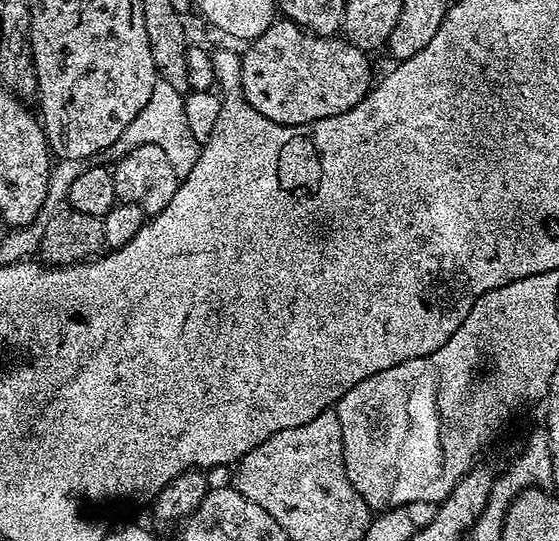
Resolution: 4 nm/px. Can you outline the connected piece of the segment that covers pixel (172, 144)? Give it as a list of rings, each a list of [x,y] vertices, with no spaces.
[[[158,79],[151,91],[151,99],[147,99],[147,107],[143,107],[143,111],[139,111],[139,115],[135,115],[135,119],[127,123],[127,131],[123,131],[123,135],[119,135],[116,143],[107,150],[108,156],[116,159],[127,155],[135,147],[154,145],[167,154],[171,167],[175,167],[175,175],[183,179],[191,171],[191,167],[195,167],[201,154],[201,145],[192,137],[187,125],[184,103],[184,96],[175,91],[171,83]]]

